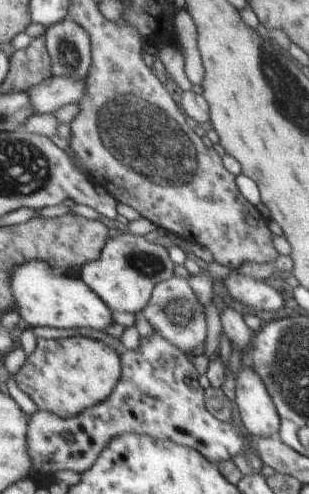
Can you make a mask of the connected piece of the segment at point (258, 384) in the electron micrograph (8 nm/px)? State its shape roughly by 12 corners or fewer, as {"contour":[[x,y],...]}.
{"contour":[[240,367],[235,401],[252,436],[276,437],[281,421],[252,367]]}

